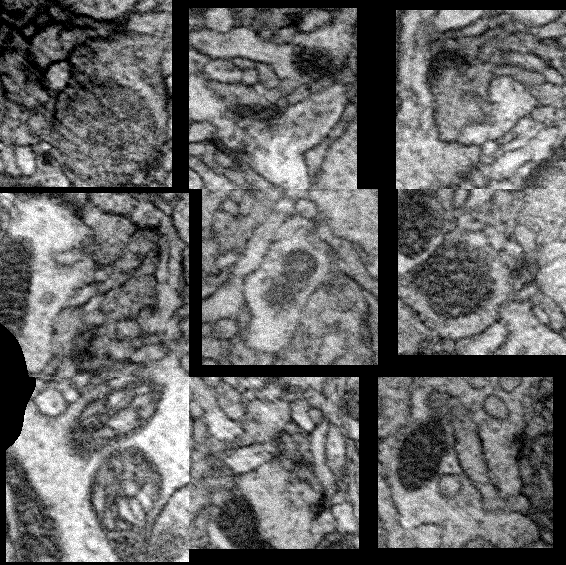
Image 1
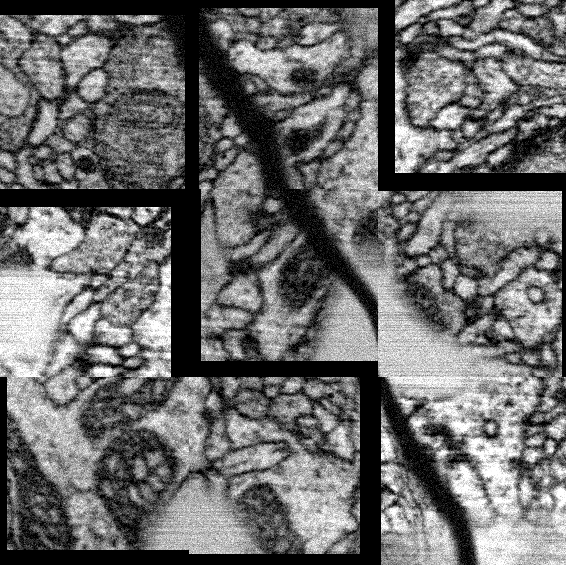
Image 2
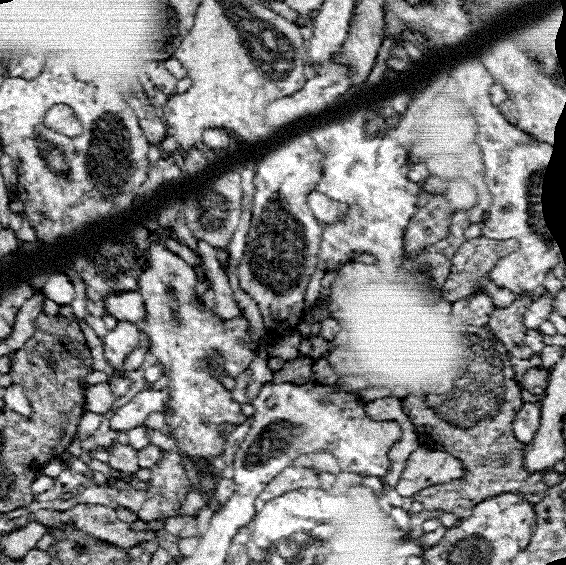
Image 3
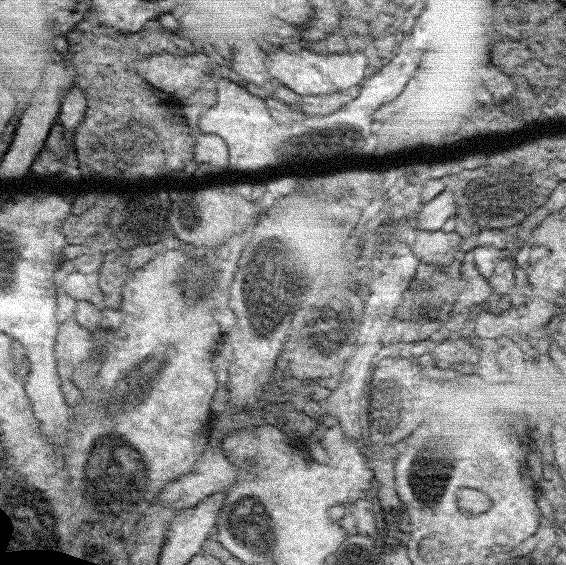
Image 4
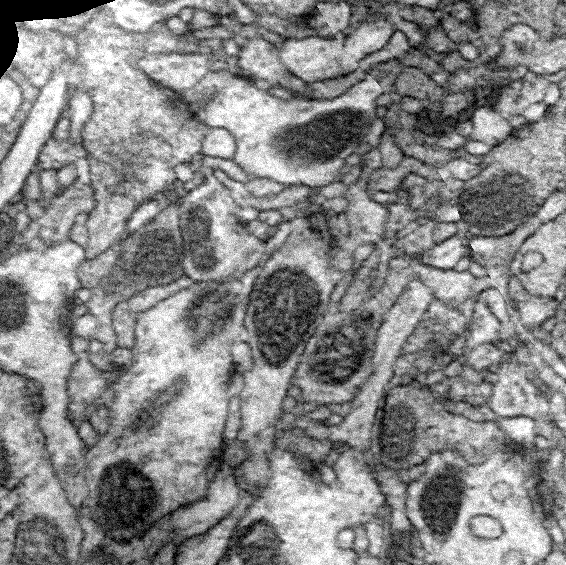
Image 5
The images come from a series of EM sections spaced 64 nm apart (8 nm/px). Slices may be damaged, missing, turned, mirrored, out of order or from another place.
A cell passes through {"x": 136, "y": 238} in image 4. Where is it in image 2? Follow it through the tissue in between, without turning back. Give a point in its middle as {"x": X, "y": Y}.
{"x": 155, "y": 243}

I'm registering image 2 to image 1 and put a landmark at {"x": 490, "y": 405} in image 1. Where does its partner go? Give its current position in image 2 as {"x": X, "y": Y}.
{"x": 488, "y": 430}

